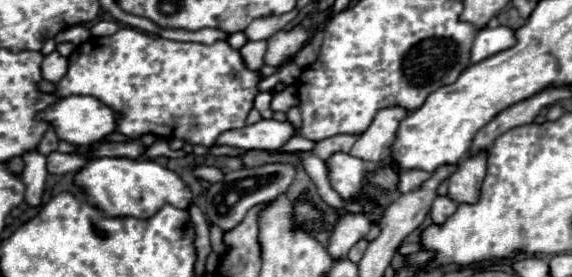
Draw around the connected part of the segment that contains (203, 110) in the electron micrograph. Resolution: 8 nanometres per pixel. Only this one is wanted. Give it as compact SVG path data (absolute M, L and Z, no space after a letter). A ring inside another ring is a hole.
M121 28L113 36L89 38L73 50L69 56L69 72L57 84L57 96L95 96L103 104L111 106L123 118L117 124L117 132L137 138L139 134L159 134L163 138L181 138L189 144L213 146L217 136L231 128L243 128L253 98L257 94L259 74L245 68L243 58L225 40L217 40L211 46L195 42L173 42L165 38L153 38L135 28Z

